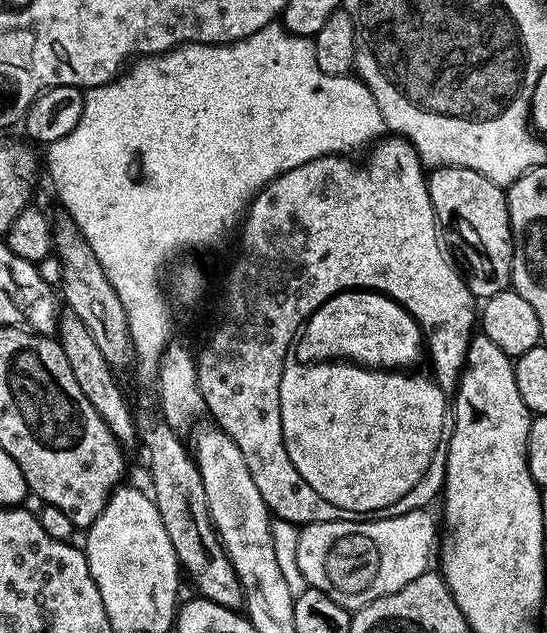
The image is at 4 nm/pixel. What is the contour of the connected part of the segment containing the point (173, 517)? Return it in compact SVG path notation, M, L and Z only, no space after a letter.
M163 422L141 429L140 444L143 449L146 447L144 464L148 469L149 479L154 479L154 505L164 522L164 530L168 530L168 538L172 538L181 571L185 575L187 572L191 582L198 587L197 595L225 608L241 609L243 603L240 578L224 546L218 541L204 498L202 475L194 462L191 449L182 445L182 439L179 433Z

